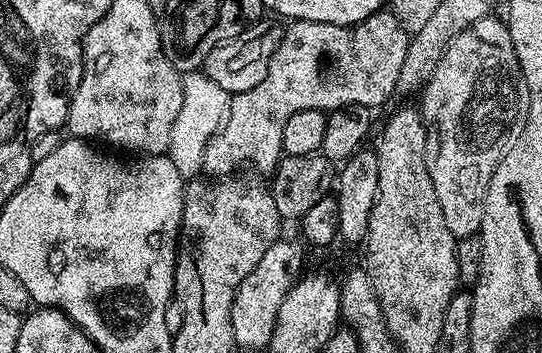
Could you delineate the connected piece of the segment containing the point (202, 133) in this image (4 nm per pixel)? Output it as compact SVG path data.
M201 71L185 74L182 78L184 103L180 107L180 115L176 115L176 123L172 123L172 139L168 156L176 163L176 171L180 171L183 179L194 179L206 161L206 149L214 134L222 128L226 114L230 111L231 94L224 91L217 83L212 83L208 75Z

